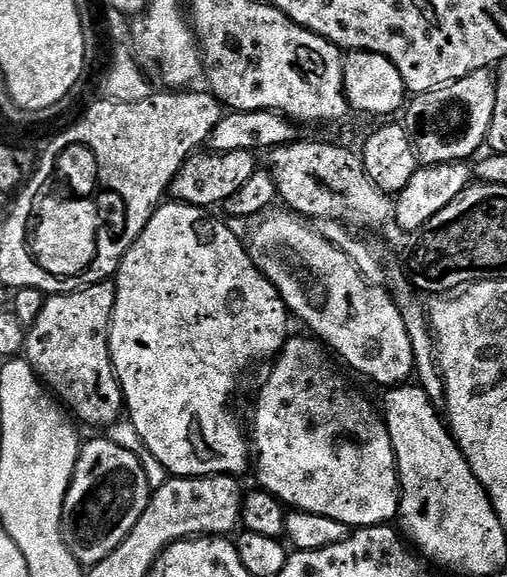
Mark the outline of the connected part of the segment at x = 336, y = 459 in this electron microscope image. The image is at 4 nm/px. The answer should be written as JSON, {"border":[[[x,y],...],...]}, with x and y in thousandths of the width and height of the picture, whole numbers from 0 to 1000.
{"border":[[[578,582],[564,591],[562,601],[554,605],[552,614],[546,615],[542,626],[536,629],[536,634],[540,633],[538,643],[533,645],[531,657],[525,659],[523,671],[517,672],[515,685],[507,690],[507,712],[499,718],[499,745],[495,738],[495,780],[503,789],[503,815],[507,808],[505,841],[513,844],[513,847],[523,849],[527,854],[542,858],[542,861],[548,863],[550,868],[564,879],[576,880],[578,884],[596,884],[598,887],[621,887],[621,894],[653,894],[653,901],[669,901],[675,908],[679,908],[679,912],[686,912],[690,915],[710,915],[714,912],[757,912],[773,906],[787,891],[787,830],[783,827],[783,792],[775,782],[775,764],[771,763],[771,756],[759,740],[757,723],[753,723],[748,716],[746,705],[742,711],[742,707],[736,705],[734,700],[728,698],[726,693],[720,692],[718,686],[712,685],[710,679],[704,678],[702,672],[696,671],[694,666],[671,648],[669,643],[665,643],[667,629],[653,619],[651,608],[643,605],[643,601],[635,598],[623,584],[607,584],[609,586],[584,586],[584,582]]]}

